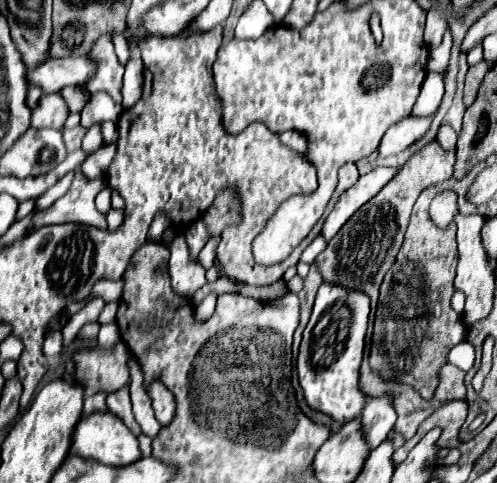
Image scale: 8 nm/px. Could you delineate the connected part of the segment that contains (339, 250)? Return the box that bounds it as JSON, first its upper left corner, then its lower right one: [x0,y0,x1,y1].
[316,125,458,299]

